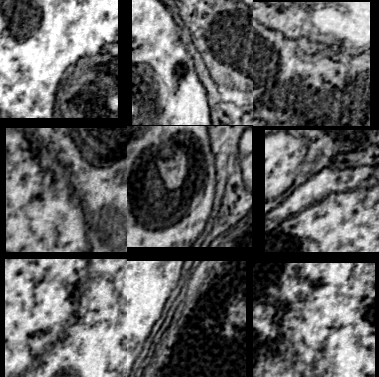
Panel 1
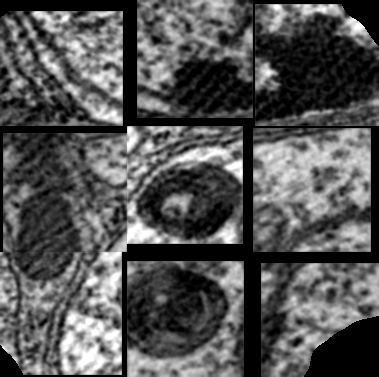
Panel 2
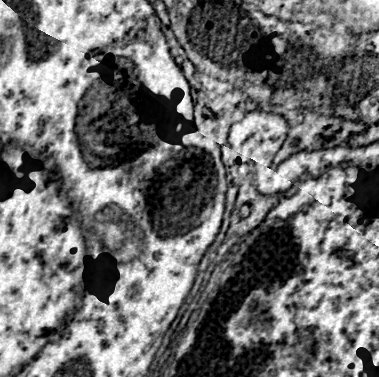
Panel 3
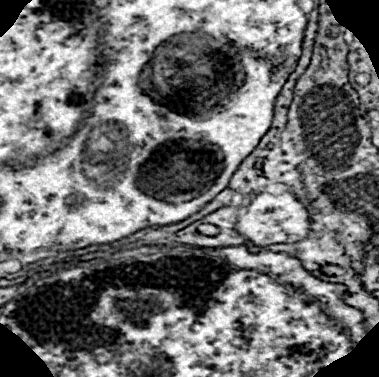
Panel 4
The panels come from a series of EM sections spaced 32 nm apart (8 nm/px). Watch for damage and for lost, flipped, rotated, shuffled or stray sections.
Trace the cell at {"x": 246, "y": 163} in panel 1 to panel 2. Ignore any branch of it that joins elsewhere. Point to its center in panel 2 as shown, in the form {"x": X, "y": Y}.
{"x": 117, "y": 158}

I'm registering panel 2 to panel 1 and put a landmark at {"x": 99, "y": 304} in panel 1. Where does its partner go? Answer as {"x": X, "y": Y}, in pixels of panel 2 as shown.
{"x": 325, "y": 197}

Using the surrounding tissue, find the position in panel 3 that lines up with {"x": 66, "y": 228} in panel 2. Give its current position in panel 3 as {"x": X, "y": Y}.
{"x": 230, "y": 61}

